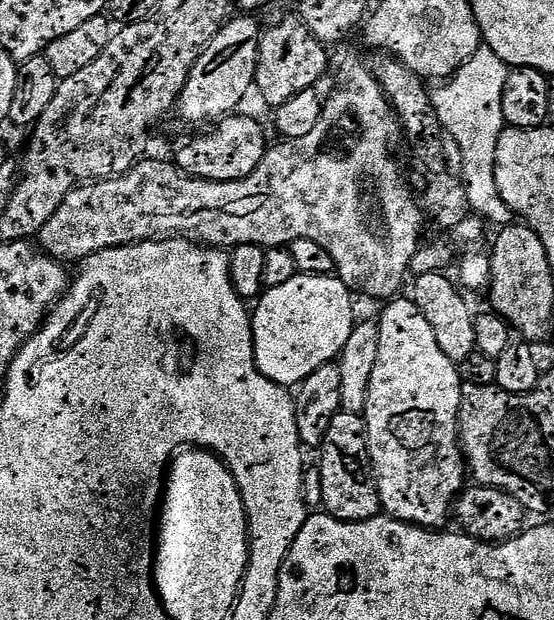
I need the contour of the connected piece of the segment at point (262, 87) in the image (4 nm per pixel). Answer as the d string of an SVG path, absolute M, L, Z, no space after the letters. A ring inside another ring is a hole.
M297 17L283 22L272 33L264 34L257 57L254 84L266 103L271 105L270 108L276 109L297 93L317 85L328 63L329 66L331 63L325 49L326 46L307 28L305 22Z

